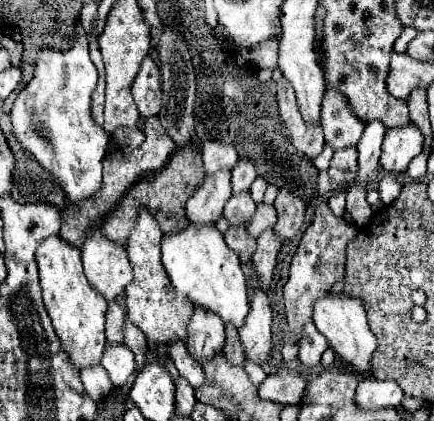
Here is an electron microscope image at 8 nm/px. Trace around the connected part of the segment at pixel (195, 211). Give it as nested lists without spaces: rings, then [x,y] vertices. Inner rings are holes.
[[[219,171],[207,177],[205,183],[187,199],[187,219],[191,225],[217,223],[227,199],[231,197],[231,173]]]

